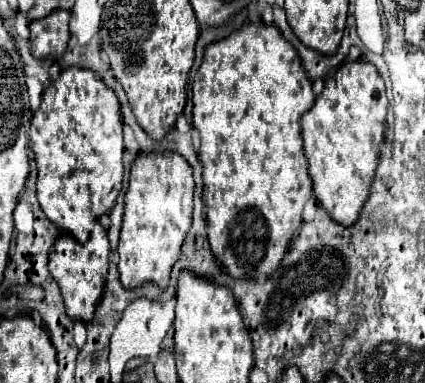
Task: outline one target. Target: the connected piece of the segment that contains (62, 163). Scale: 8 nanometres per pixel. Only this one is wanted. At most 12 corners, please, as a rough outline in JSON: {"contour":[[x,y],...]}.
{"contour":[[70,66],[30,126],[38,202],[78,242],[122,190],[118,96]]}

